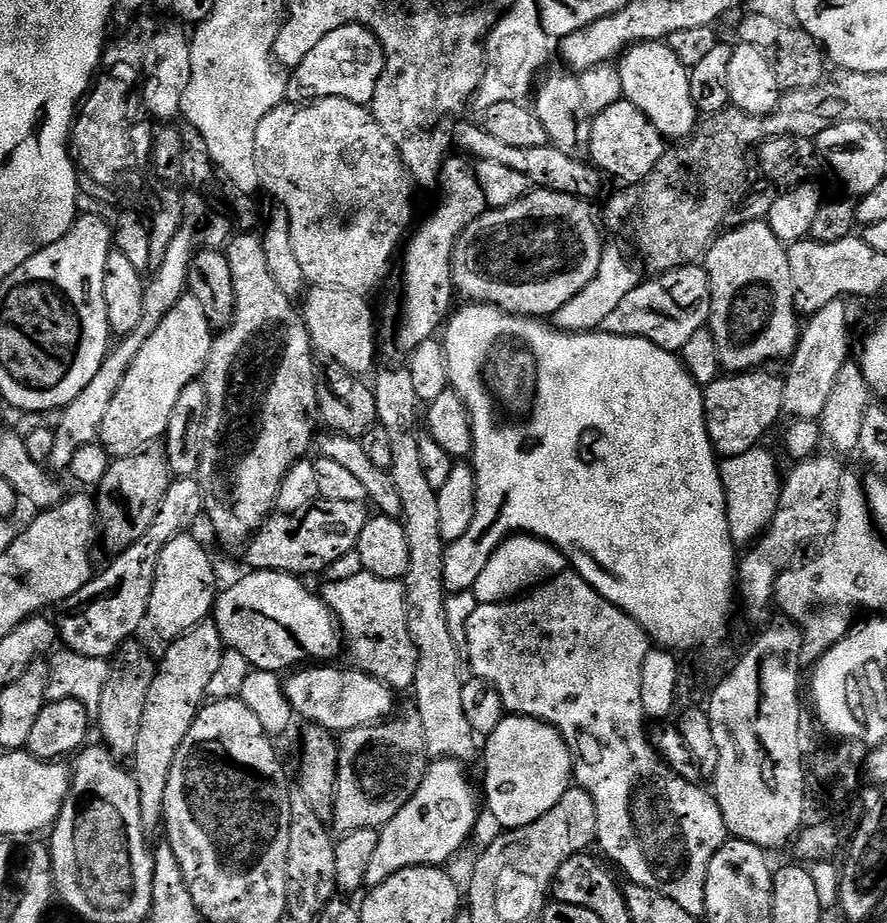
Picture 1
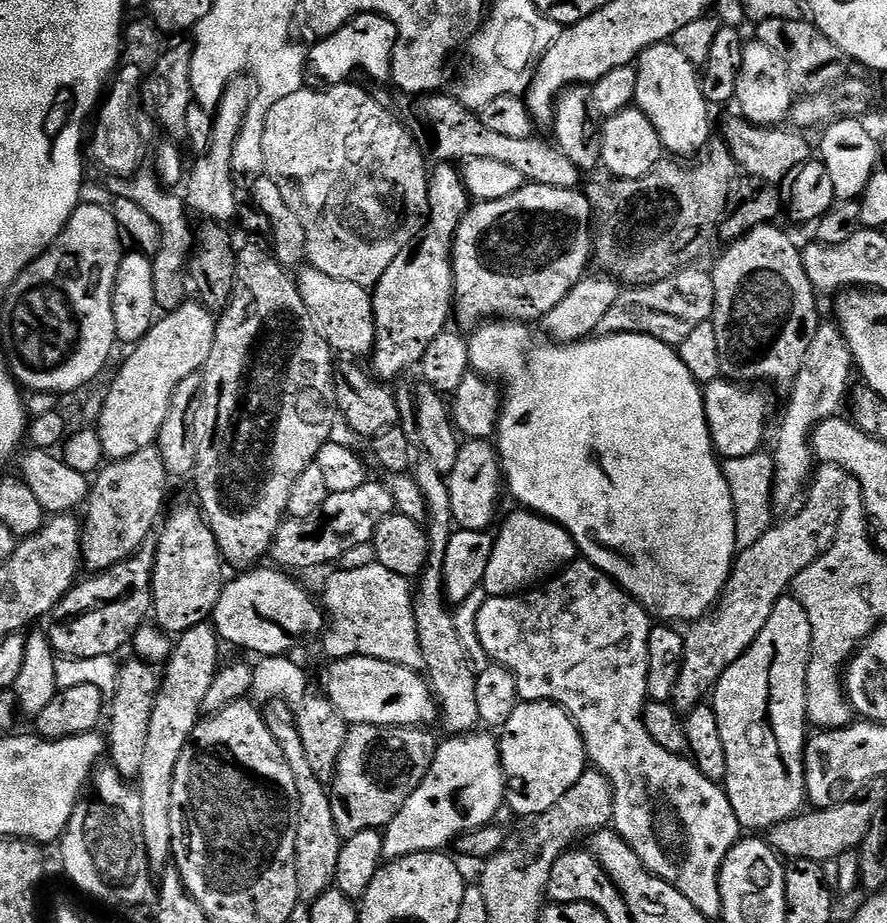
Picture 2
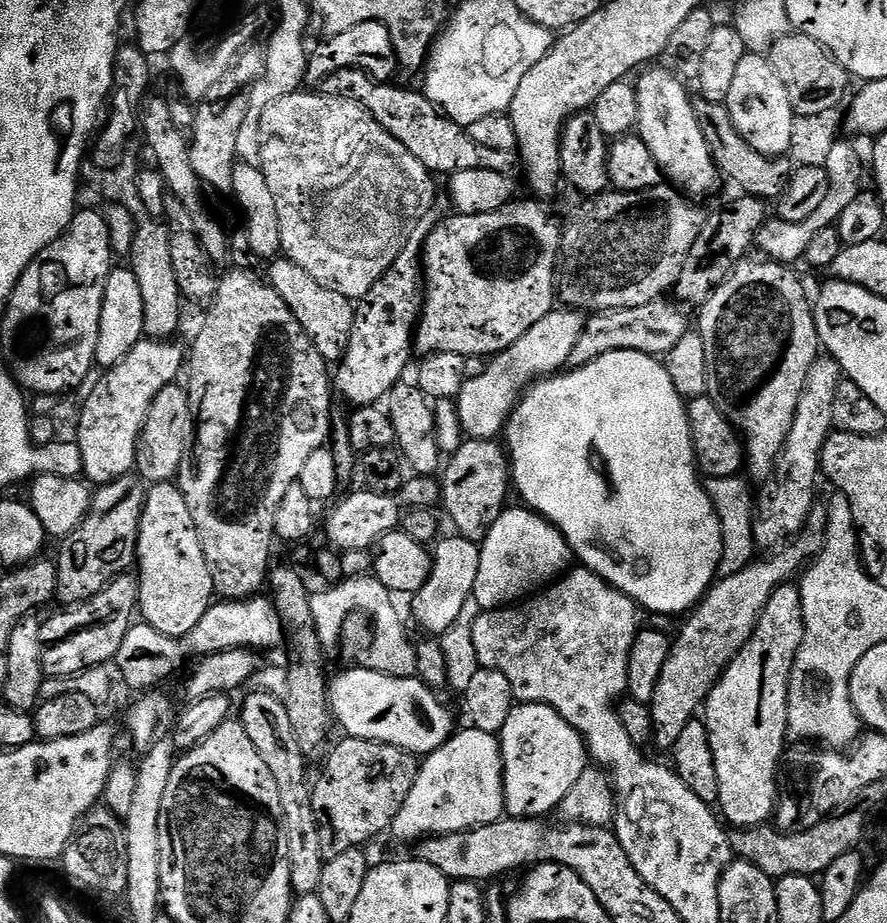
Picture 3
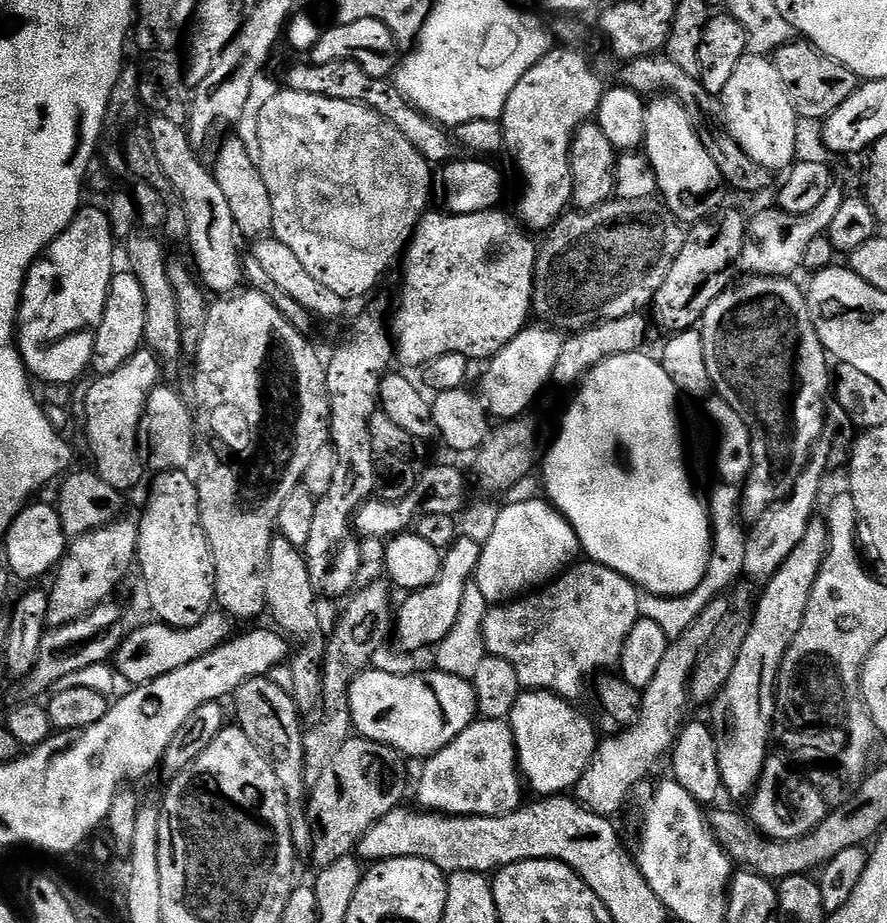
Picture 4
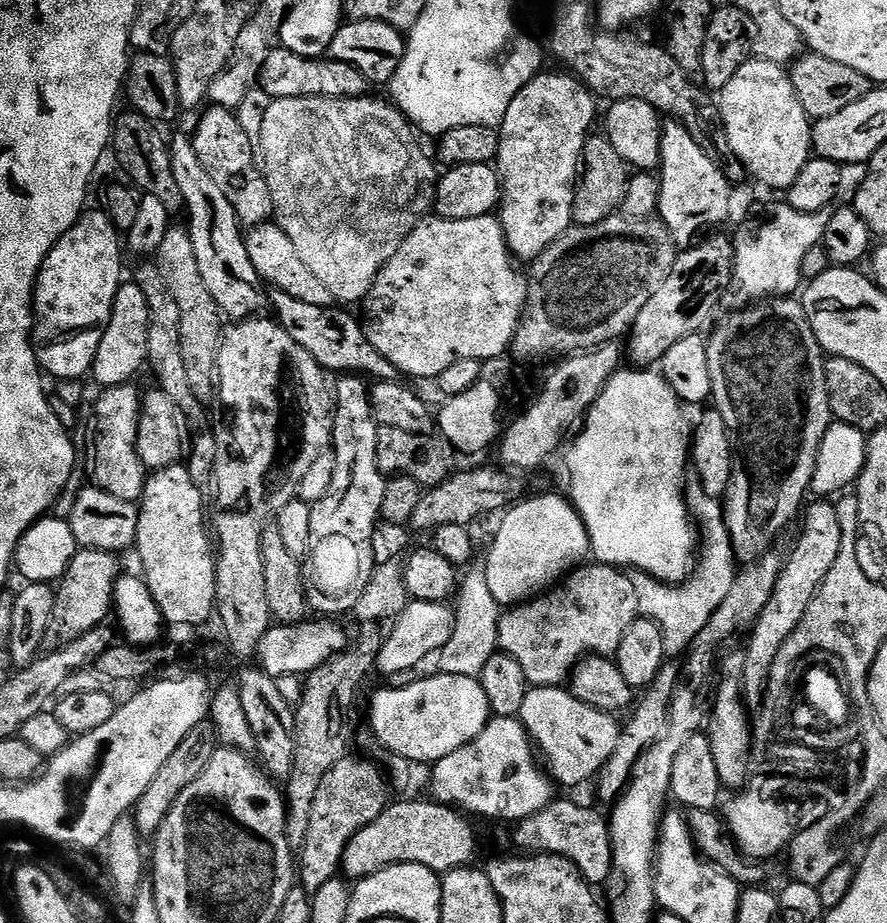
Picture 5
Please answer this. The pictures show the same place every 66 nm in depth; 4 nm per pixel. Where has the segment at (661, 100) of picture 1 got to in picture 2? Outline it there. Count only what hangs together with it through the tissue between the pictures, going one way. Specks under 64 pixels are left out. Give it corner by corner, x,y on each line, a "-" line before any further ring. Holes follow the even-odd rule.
665,42
656,44
644,52
638,58
634,71
635,107
646,114
658,140
661,140
670,151
677,152
680,155
677,157
684,158
687,152
695,153
701,143
700,135
708,128
710,111
710,105
704,99
704,91
700,88
701,77
698,75
697,65
691,64
686,54
676,49
671,42

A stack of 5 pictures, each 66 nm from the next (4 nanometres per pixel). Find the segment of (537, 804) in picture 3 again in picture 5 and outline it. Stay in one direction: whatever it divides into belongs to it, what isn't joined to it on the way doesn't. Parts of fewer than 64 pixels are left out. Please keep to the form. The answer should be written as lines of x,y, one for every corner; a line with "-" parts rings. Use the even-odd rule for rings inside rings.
564,686
529,687
518,719
535,747
544,751
548,759
547,771
559,787
561,784
564,788
576,788
591,776
593,779
620,744
621,721
616,721
619,719
611,712
600,712
586,702
579,701

